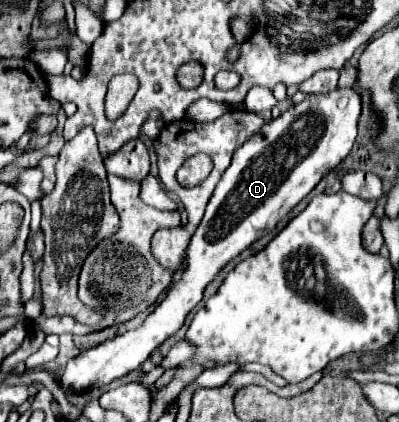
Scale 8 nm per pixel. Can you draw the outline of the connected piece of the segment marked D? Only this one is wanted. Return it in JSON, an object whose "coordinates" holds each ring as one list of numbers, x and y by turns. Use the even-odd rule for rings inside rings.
{"coordinates":[[337,88,327,96,311,94,303,102,293,104,277,120,267,122,263,132,237,148,231,166,225,170,221,184,217,184,205,216,191,238,187,270,181,282,171,288,167,298,137,330,115,336,69,360,61,376,61,388,79,394,93,386,105,386,139,368,165,338,173,336,183,326,185,316,201,302,205,286,217,272,231,258,273,230,319,184,319,180,351,152,359,114,361,98,351,88]]}

